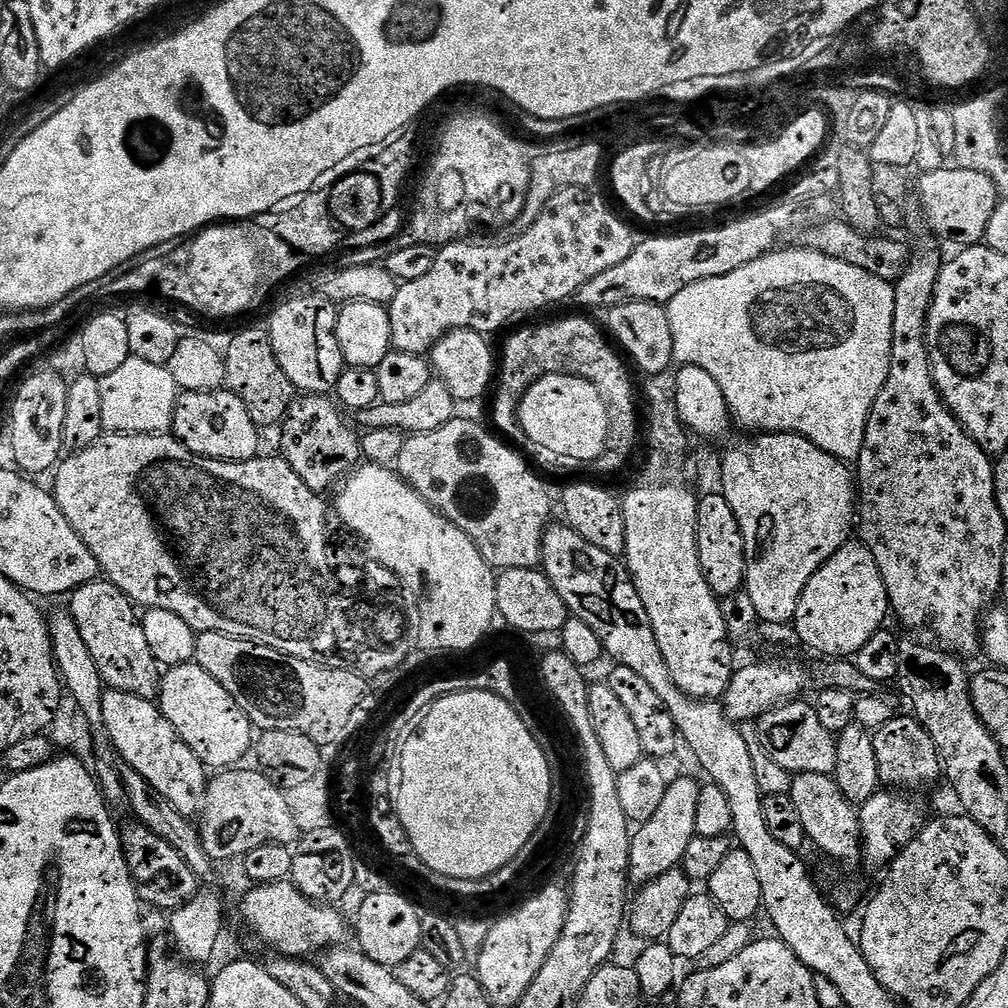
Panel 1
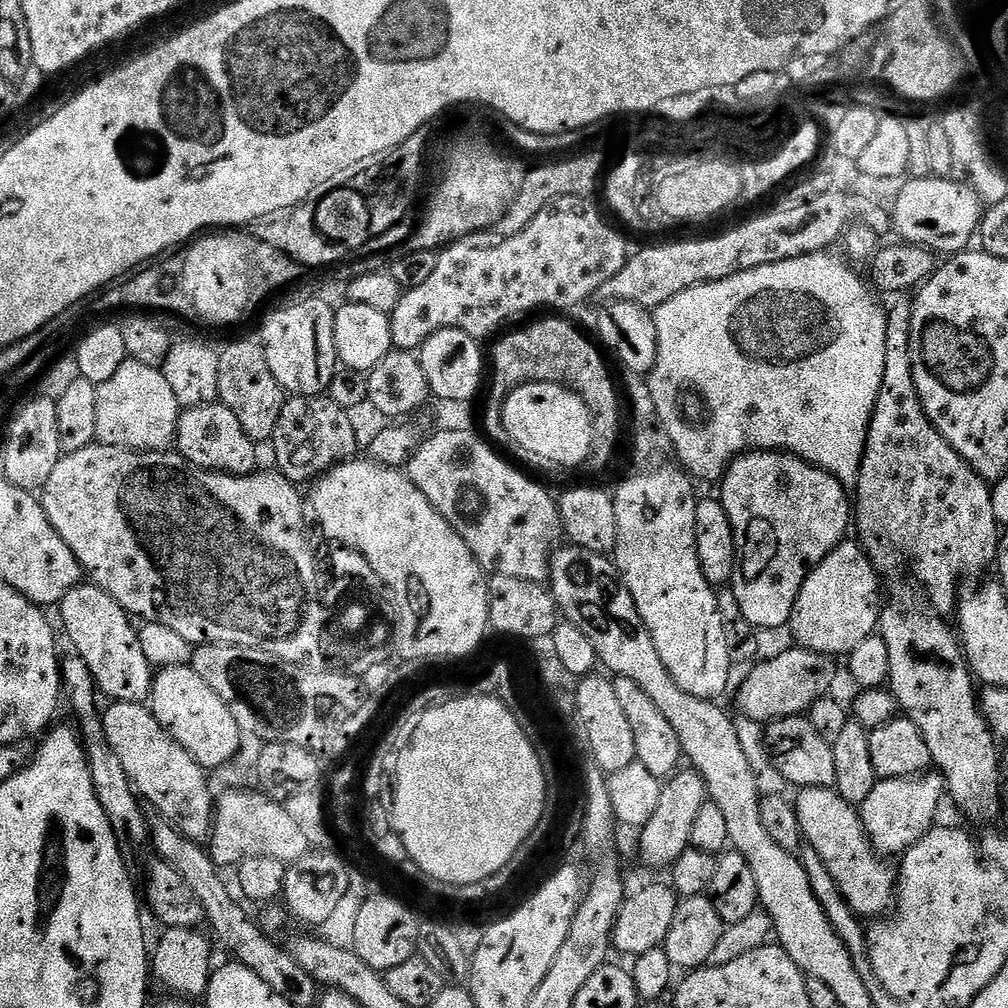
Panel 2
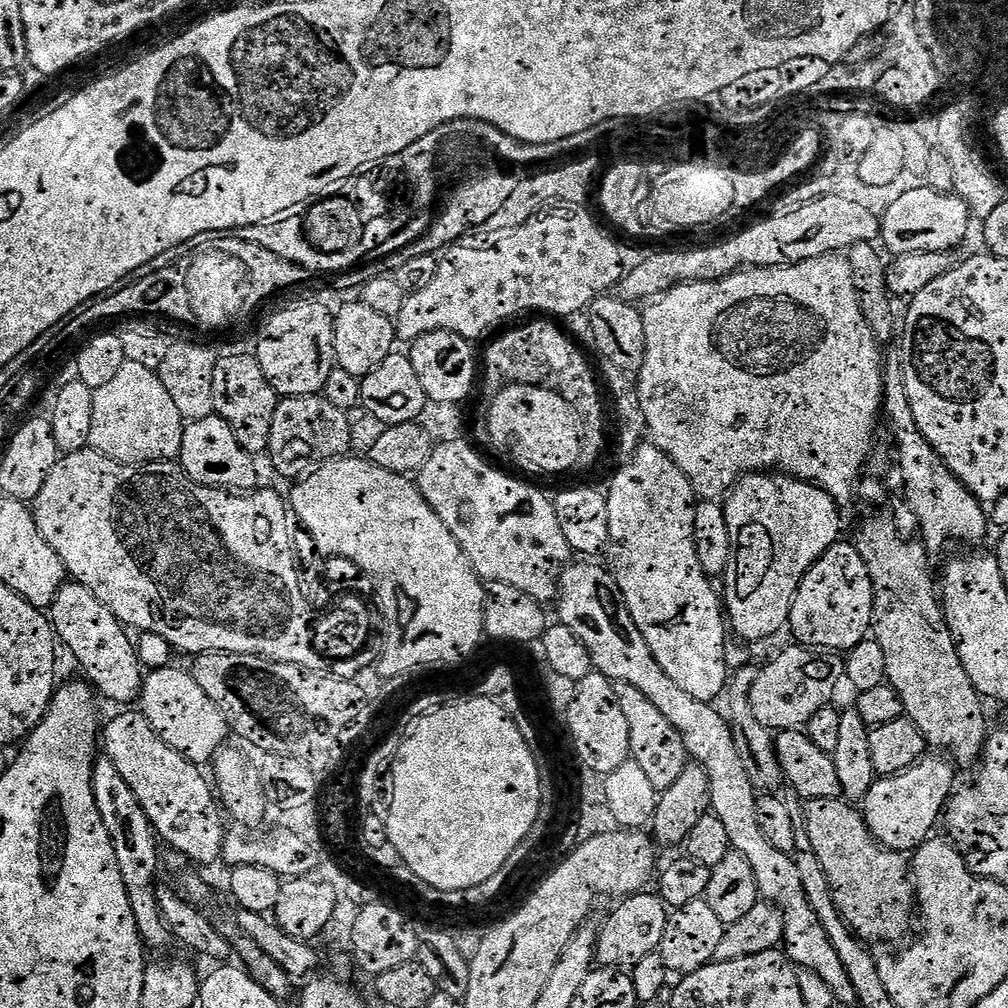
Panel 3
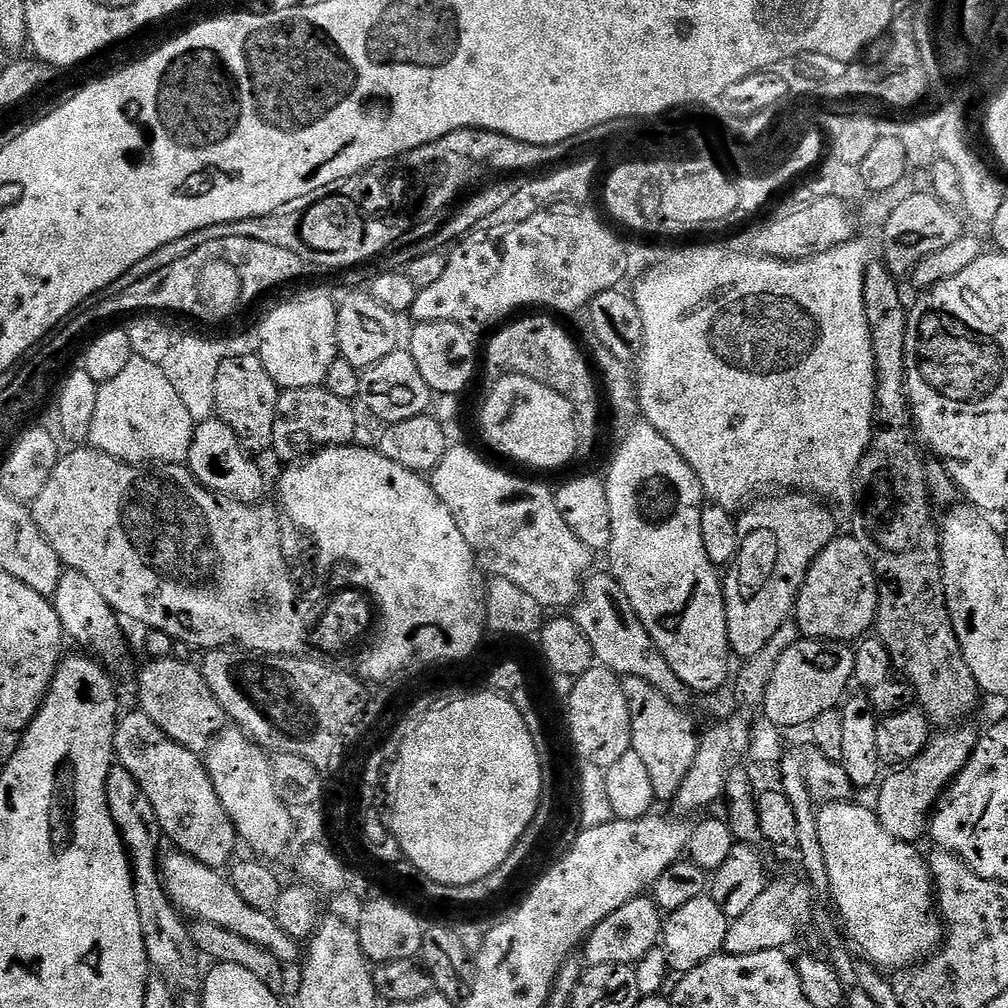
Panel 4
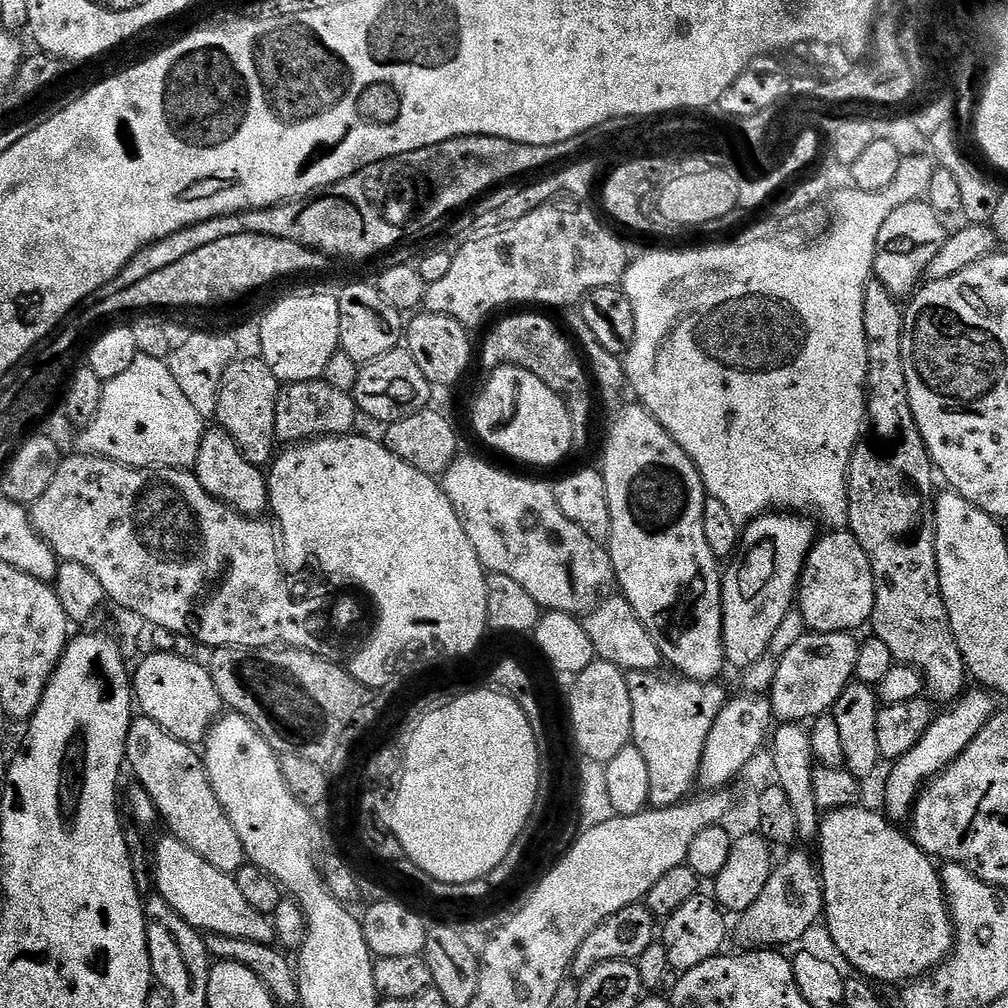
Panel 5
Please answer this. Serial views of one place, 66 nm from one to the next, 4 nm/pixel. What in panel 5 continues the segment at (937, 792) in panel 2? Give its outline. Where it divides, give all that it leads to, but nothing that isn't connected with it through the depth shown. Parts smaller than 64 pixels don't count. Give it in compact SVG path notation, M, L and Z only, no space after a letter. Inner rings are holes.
M965 691L960 699L949 707L952 708L949 712L944 712L941 716L939 713L926 730L926 734L922 734L918 746L914 746L914 750L910 750L902 759L891 765L892 773L884 784L884 808L882 807L883 815L889 821L907 821L911 817L921 788L961 756L966 746L974 742L974 738L984 729L988 719L997 711L998 704L991 700L993 697L987 691L976 691L980 692Z

